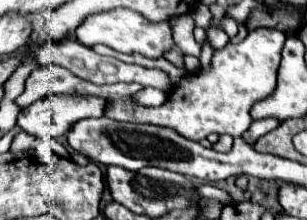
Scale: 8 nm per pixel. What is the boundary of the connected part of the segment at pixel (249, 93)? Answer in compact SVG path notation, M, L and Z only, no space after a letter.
M257 28L251 30L241 42L227 44L221 50L215 50L211 58L211 66L207 70L199 68L193 74L181 78L181 86L173 86L169 92L165 106L141 106L133 102L133 94L141 90L139 84L91 84L87 80L77 78L69 70L61 66L41 66L33 70L25 82L25 90L17 96L17 106L25 108L47 94L81 94L81 96L97 96L113 106L113 120L133 122L133 124L157 124L171 130L177 130L181 136L189 140L203 140L211 132L241 136L251 126L251 106L257 100L269 96L277 86L277 68L281 62L285 34L277 28Z

